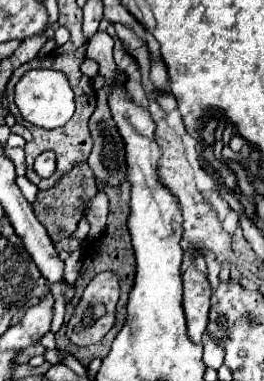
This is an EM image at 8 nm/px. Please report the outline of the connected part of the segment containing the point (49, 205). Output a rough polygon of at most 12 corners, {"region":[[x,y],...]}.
{"region":[[87,162],[37,192],[33,212],[53,244],[83,218],[97,194]]}

